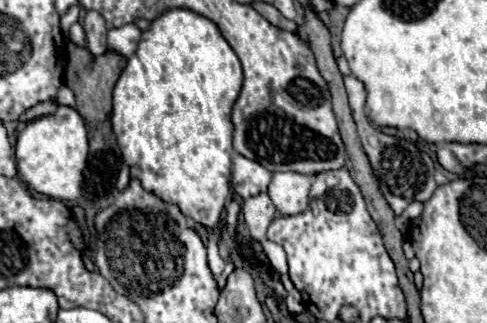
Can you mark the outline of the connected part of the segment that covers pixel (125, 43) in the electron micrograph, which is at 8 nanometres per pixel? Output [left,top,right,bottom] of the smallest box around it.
[108,23,140,57]

